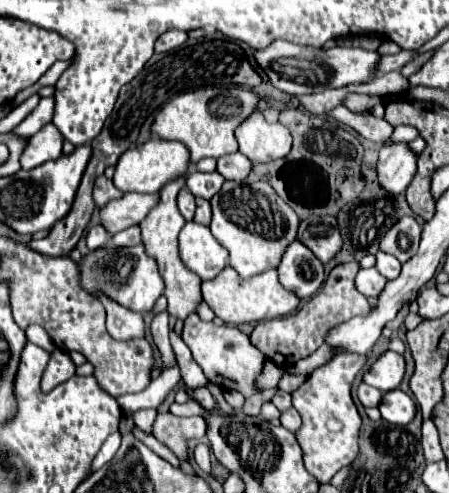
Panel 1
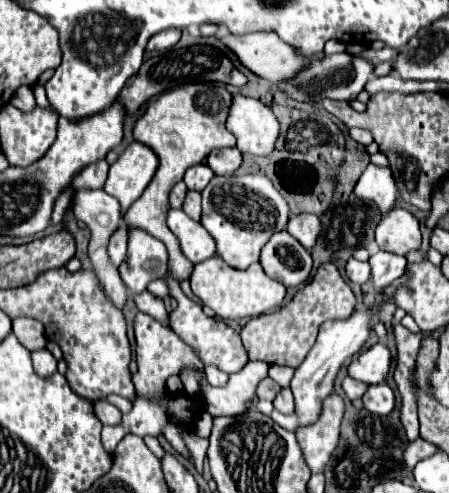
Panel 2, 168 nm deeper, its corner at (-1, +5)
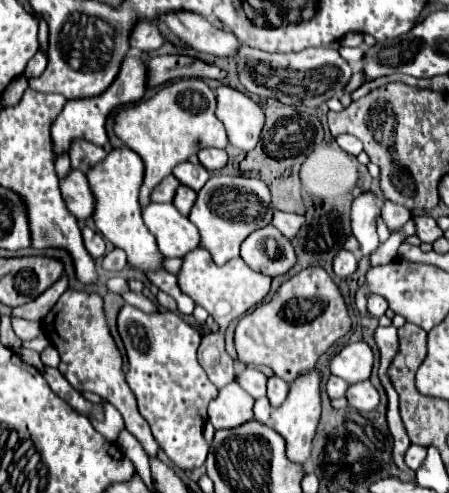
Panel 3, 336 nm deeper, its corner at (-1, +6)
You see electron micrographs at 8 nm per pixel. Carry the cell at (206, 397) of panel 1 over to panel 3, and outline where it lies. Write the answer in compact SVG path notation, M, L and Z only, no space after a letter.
M234 379L218 391L216 399L210 401L208 421L214 429L232 429L234 425L242 425L252 419L252 405L254 399Z

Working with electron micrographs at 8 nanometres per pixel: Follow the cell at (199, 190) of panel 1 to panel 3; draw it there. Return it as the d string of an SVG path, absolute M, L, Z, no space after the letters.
M186 161L186 163L180 163L180 165L174 169L174 177L176 177L182 185L186 185L186 187L190 187L190 189L194 189L194 191L200 191L200 189L204 187L204 183L208 181L210 175L208 175L208 171L204 169L204 165Z

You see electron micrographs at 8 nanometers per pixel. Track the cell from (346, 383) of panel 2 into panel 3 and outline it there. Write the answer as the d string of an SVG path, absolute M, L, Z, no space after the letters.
M330 377L330 379L328 379L328 383L326 383L326 391L328 391L330 399L344 397L344 395L346 395L346 391L348 391L348 387L350 387L350 383L346 383L346 381L344 381L344 379L340 379L340 377Z

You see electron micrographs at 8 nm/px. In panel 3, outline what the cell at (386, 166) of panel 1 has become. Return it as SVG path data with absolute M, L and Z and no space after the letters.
M364 191L352 203L352 233L360 243L360 253L370 255L378 247L376 225L382 217L382 207L372 191Z

